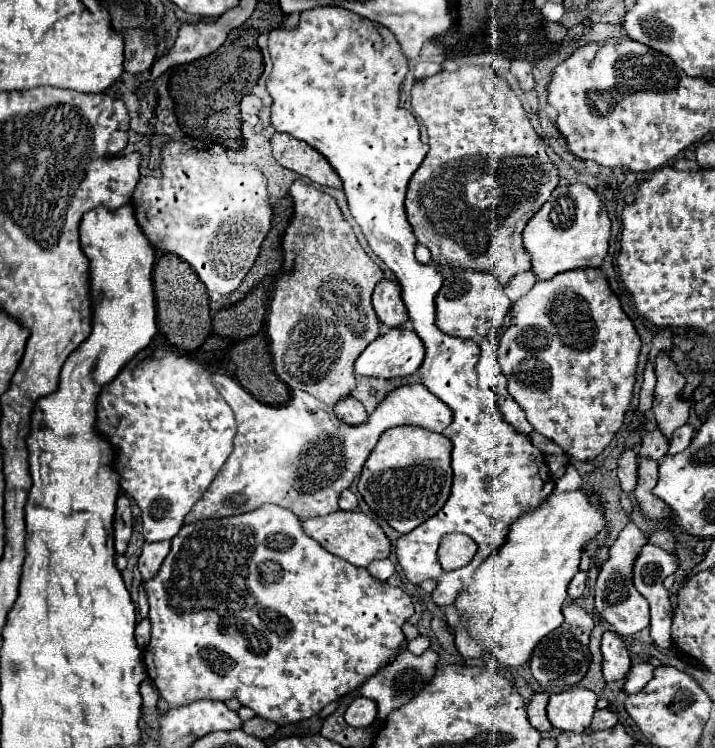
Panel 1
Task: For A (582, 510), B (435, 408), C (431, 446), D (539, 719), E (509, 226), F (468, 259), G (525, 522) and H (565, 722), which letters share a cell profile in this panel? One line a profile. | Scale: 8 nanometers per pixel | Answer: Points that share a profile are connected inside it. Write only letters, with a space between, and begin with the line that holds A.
A G
B
C
D
E F
H

